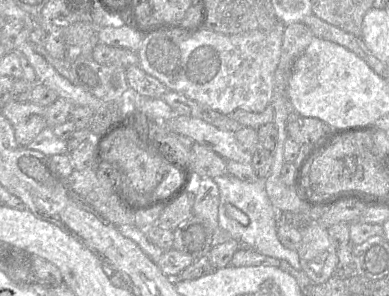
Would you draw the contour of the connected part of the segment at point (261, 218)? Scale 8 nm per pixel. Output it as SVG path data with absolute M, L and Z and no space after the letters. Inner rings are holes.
M223 175L213 178L219 187L220 203L218 210L219 228L226 232L231 239L237 240L242 247L253 249L261 254L287 261L296 270L301 270L297 250L284 247L277 237L278 211L272 205L263 181L247 182L232 175ZM230 203L243 211L249 218L248 225L242 225L230 218L225 206Z

